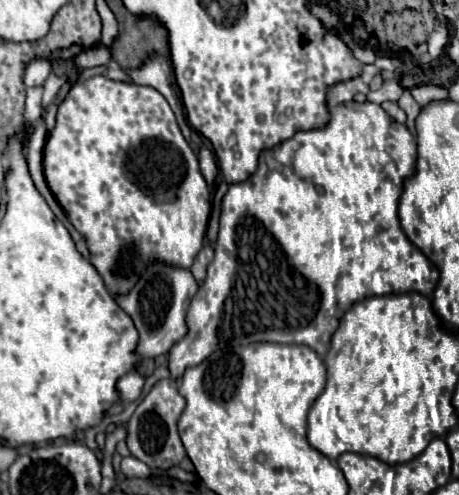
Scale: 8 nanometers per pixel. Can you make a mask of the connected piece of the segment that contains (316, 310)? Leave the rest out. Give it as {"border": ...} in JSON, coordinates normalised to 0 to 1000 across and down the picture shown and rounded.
{"border":[[[752,206],[721,218],[721,242],[708,263],[669,263],[647,267],[634,283],[621,283],[617,291],[599,295],[595,303],[577,303],[564,319],[564,343],[529,372],[503,372],[499,388],[486,400],[486,428],[481,428],[481,461],[477,481],[468,493],[468,521],[451,541],[451,562],[438,574],[434,590],[416,606],[412,630],[407,630],[407,655],[412,671],[399,687],[390,687],[368,707],[368,752],[377,768],[394,768],[399,752],[416,739],[438,735],[451,719],[460,719],[473,707],[499,703],[499,699],[538,699],[551,691],[603,691],[603,695],[664,695],[678,707],[686,707],[699,723],[712,715],[717,687],[734,663],[739,642],[756,622],[765,622],[773,610],[808,598],[839,598],[839,594],[882,594],[882,590],[908,590],[922,598],[939,598],[952,570],[956,570],[956,545],[943,541],[943,533],[904,501],[869,453],[869,400],[878,392],[882,364],[904,352],[908,331],[908,287],[895,275],[895,267],[856,242],[826,210],[813,206]]]}

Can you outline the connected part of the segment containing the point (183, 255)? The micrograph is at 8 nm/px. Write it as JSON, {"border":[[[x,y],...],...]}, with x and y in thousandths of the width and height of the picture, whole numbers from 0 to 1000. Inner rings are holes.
{"border":[[[203,154],[190,170],[159,170],[129,210],[120,259],[98,291],[94,343],[115,396],[155,453],[185,477],[198,505],[194,525],[242,594],[281,590],[312,533],[329,525],[416,541],[425,513],[442,497],[460,428],[460,384],[364,202],[338,178],[264,170],[229,154]]]}

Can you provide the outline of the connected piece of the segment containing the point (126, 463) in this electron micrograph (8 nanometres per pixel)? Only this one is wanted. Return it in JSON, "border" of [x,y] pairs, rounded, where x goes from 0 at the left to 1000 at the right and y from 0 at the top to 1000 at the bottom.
{"border":[[[277,921],[264,929],[264,954],[277,966],[320,966],[325,962],[320,937],[312,937],[307,929],[294,929],[290,921]]]}

